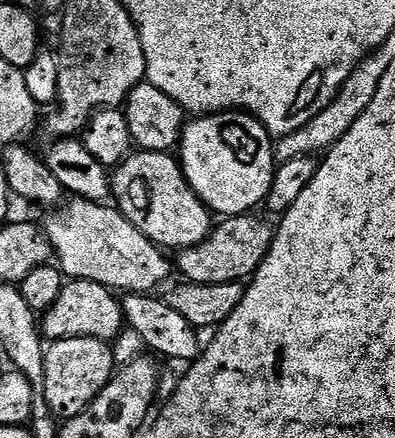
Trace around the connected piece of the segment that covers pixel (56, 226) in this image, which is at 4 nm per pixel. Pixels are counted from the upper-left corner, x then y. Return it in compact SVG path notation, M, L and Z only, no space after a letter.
M71 199L52 213L55 214L48 219L47 223L45 222L46 235L51 241L54 260L68 278L101 283L112 291L123 289L124 294L151 293L158 290L155 288L170 273L173 273L173 265L168 254L160 246L153 244L137 227L133 227L133 223L129 223L129 219L125 219L118 208L112 207L110 204Z

